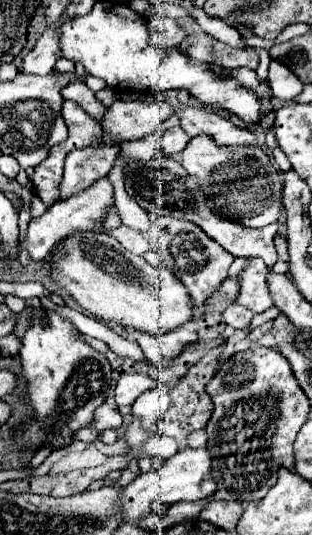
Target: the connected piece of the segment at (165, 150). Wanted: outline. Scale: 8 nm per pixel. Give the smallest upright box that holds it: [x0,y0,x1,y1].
[160,127,188,157]

